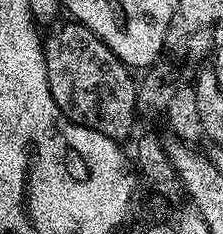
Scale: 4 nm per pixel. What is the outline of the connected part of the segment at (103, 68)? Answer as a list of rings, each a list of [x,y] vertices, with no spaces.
[[[77,23],[69,24],[59,24],[53,30],[55,33],[44,41],[52,99],[56,99],[56,107],[60,107],[72,123],[88,127],[107,142],[125,142],[125,137],[134,129],[136,118],[138,90],[135,74],[92,30]]]

